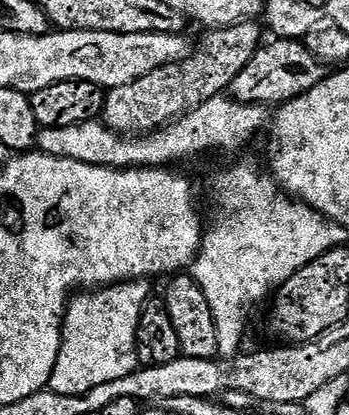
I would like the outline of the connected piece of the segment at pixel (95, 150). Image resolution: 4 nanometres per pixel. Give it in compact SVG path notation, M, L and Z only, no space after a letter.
M229 95L208 99L177 121L145 135L122 136L108 128L101 120L86 121L63 129L42 129L37 148L53 157L76 159L80 163L107 165L109 169L131 167L166 167L173 157L194 157L209 149L238 149L246 145L268 121L267 110L260 105L246 105Z

